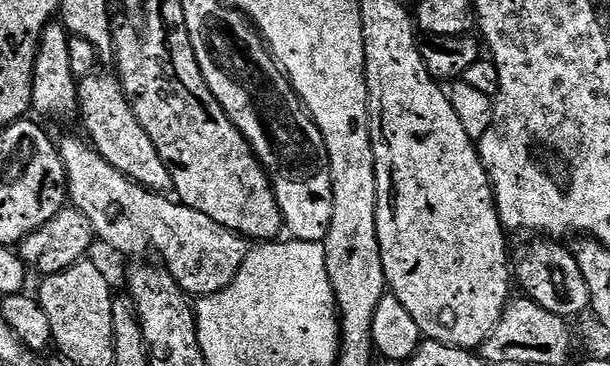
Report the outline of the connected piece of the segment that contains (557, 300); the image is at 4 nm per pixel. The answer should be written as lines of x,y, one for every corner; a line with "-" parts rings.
547,237
532,239
535,239
532,243
513,251
513,275
518,286
519,283
523,286
522,294
541,305
541,309
549,309
549,313
557,313
562,319
574,320
574,315
586,312
591,305
589,285
585,285
585,277
581,277
574,250

